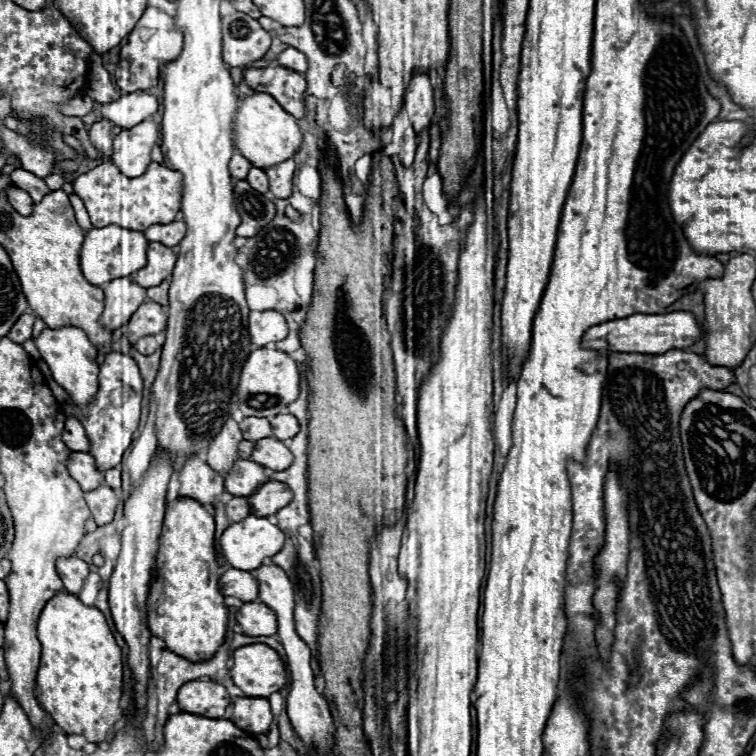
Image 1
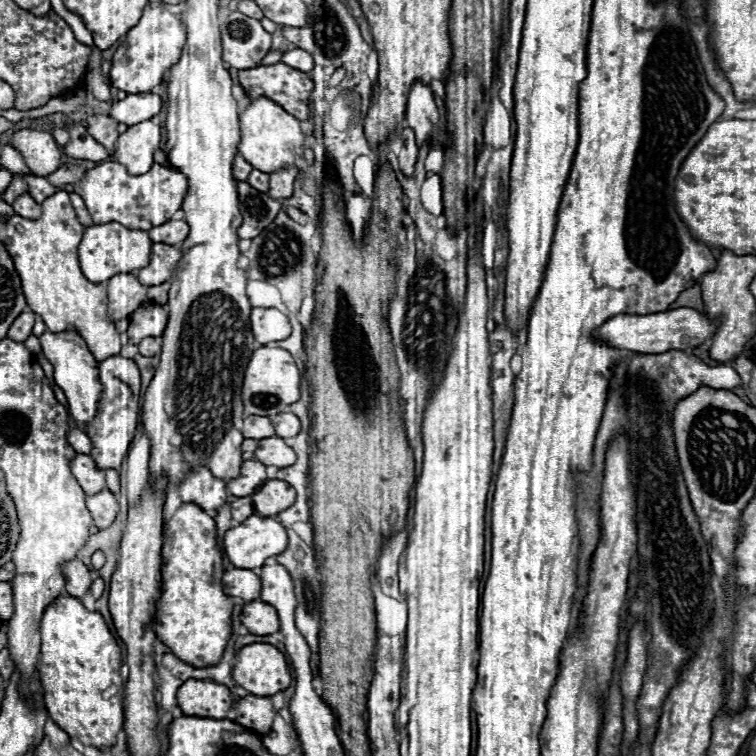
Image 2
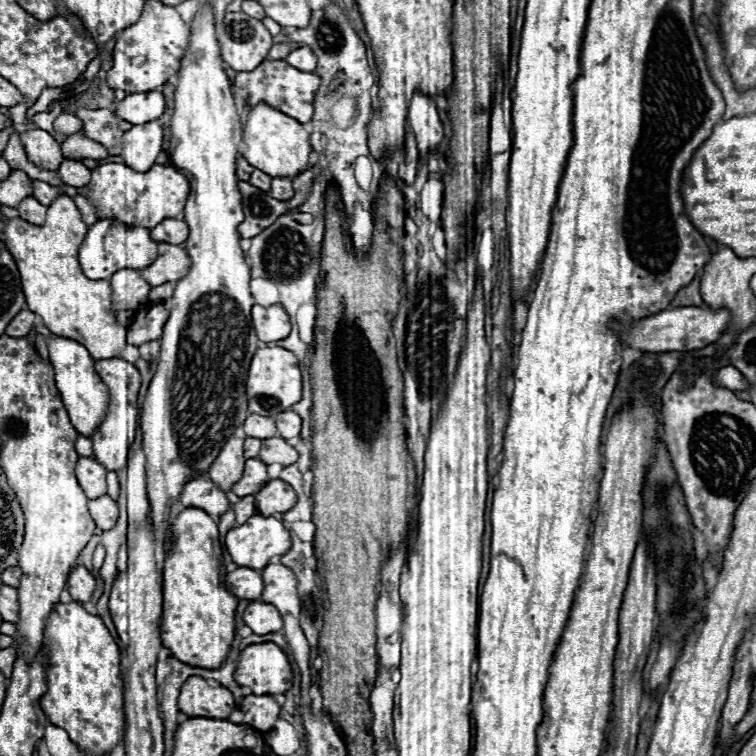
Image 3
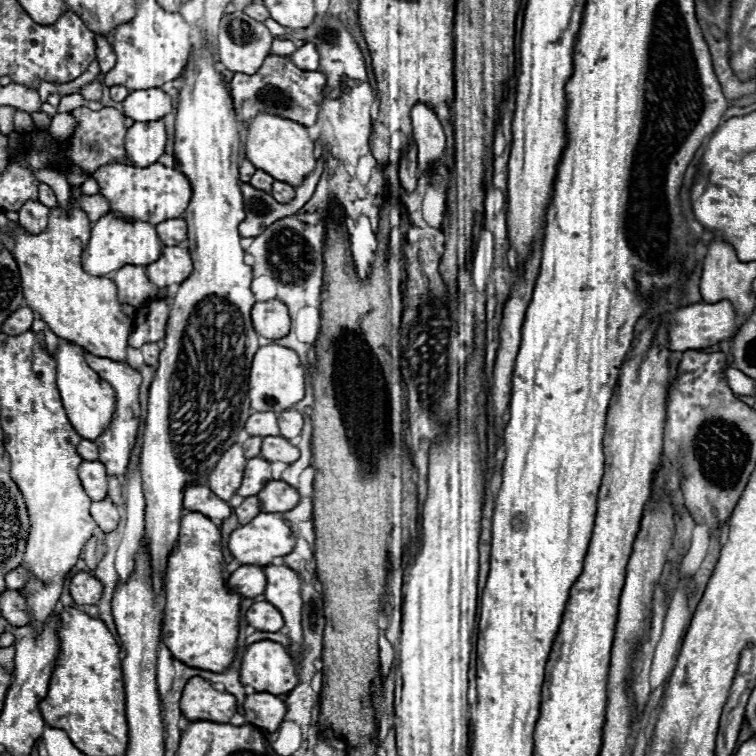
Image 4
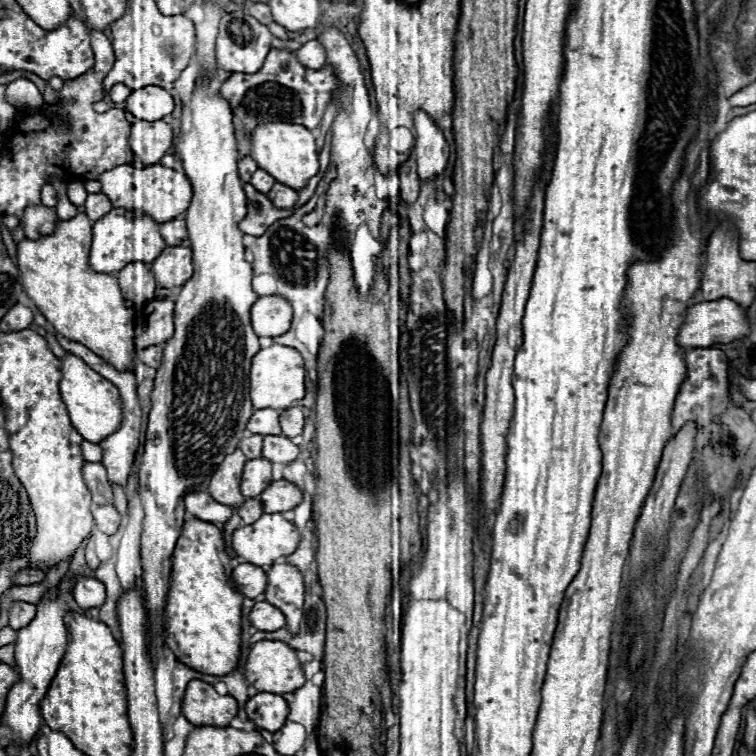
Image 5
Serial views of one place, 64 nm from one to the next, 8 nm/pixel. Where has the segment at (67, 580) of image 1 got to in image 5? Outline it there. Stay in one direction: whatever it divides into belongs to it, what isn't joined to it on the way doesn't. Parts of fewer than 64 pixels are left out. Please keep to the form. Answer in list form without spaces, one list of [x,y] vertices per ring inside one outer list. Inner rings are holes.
[[[76,576],[72,596],[80,608],[100,608],[100,604],[104,604],[106,590],[104,584],[98,582],[96,578]]]

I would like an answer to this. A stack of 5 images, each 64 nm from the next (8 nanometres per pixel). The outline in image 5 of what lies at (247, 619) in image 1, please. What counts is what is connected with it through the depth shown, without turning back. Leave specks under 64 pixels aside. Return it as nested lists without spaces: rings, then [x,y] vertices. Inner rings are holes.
[[[256,602],[254,604],[254,608],[250,612],[250,622],[254,628],[264,630],[264,632],[274,632],[274,630],[280,630],[286,626],[284,614],[268,602]]]

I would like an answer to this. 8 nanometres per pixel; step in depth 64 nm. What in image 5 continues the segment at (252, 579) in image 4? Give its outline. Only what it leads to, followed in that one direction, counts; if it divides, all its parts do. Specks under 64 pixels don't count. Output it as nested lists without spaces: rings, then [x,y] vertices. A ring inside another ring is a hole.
[[[240,564],[234,568],[232,580],[236,584],[236,590],[246,598],[256,598],[266,590],[266,572],[254,564]]]

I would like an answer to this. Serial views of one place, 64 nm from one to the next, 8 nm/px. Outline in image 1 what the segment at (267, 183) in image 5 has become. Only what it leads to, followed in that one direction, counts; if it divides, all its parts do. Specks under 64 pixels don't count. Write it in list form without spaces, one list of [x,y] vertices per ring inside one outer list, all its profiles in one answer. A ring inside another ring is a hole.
[[[252,166],[250,172],[248,172],[248,176],[246,176],[246,182],[248,182],[254,190],[258,190],[258,192],[262,192],[262,194],[268,192],[268,178],[266,178],[266,174],[264,174],[262,168]]]

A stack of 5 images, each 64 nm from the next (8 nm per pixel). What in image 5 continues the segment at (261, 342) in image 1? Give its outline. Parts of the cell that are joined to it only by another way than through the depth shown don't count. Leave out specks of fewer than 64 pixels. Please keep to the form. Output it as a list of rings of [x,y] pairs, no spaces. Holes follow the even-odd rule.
[[[262,296],[252,306],[252,326],[258,336],[282,336],[290,330],[292,306],[282,296]]]

